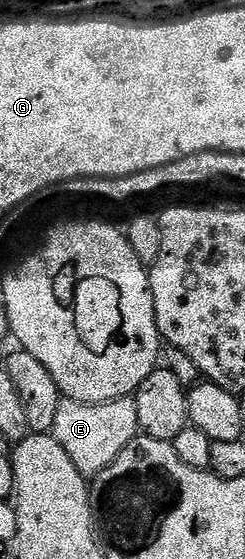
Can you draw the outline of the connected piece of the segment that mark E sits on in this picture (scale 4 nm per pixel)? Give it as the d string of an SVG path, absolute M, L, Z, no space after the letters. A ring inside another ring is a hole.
M134 398L114 399L108 403L78 403L72 399L63 399L57 405L57 417L53 420L53 429L57 445L69 453L69 461L85 477L94 477L102 473L115 460L117 453L129 445L140 434L137 421L137 405Z

